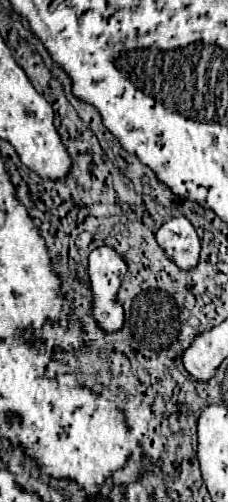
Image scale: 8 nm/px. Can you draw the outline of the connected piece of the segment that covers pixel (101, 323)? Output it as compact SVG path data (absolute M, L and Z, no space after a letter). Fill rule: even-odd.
M98 247L90 253L88 275L92 289L92 317L96 325L106 333L116 333L122 329L124 315L106 315L116 313L116 295L126 273L126 263L110 247Z

